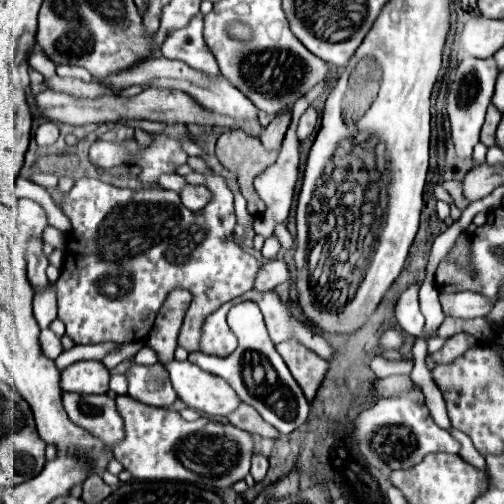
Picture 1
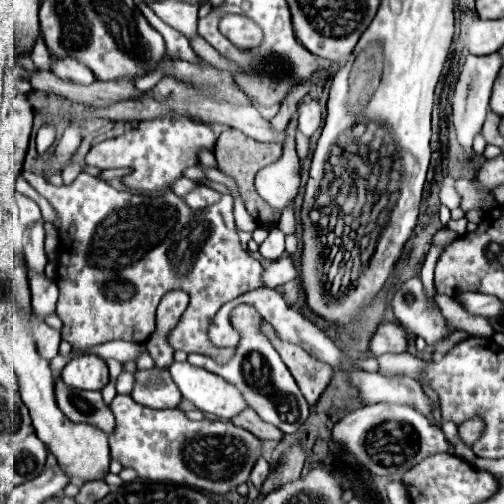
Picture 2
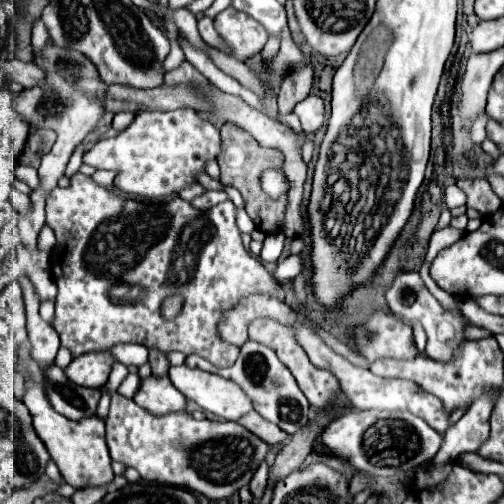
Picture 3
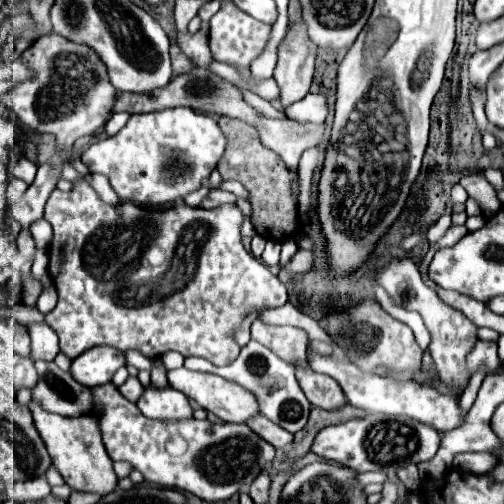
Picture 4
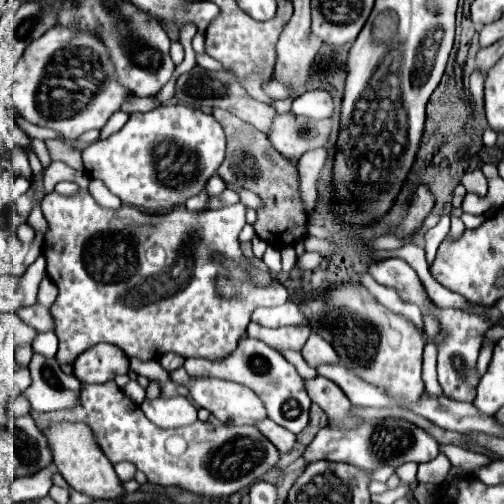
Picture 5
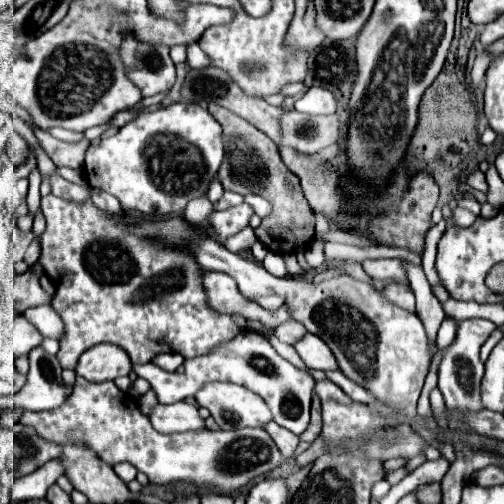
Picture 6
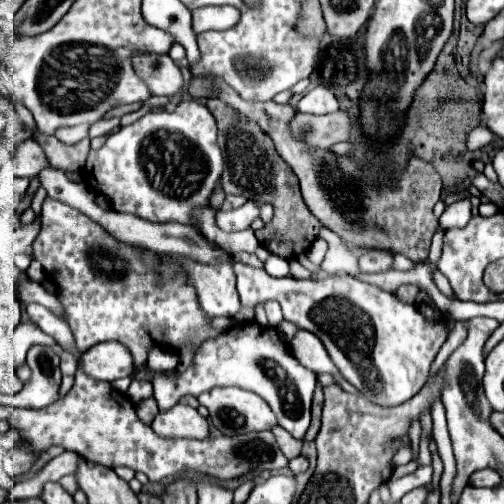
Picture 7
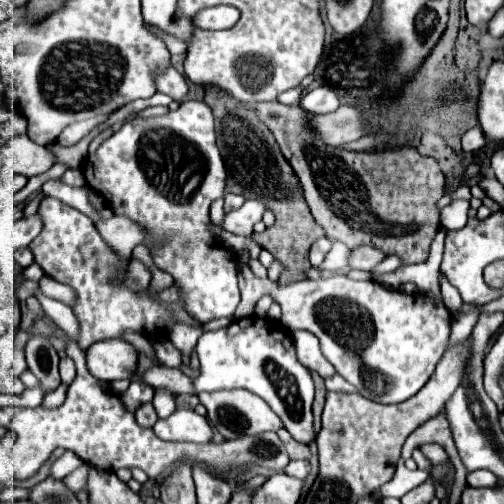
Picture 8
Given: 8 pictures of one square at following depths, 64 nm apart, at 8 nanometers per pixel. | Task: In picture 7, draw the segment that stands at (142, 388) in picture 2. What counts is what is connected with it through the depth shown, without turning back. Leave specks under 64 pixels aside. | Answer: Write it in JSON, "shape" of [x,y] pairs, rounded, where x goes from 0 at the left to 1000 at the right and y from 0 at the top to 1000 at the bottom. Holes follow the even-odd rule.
{"shape":[[[349,802],[341,813],[317,817],[306,829],[302,853],[321,869],[405,873],[413,869],[413,833],[401,829],[389,810]]]}

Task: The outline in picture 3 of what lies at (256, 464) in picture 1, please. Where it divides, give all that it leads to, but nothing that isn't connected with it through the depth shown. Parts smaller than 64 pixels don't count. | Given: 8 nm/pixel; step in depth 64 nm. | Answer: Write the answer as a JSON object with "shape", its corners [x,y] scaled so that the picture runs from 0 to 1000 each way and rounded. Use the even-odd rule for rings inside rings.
{"shape":[[[524,917],[524,921],[508,933],[508,940],[504,940],[500,956],[496,956],[496,976],[500,976],[500,984],[504,984],[508,992],[516,992],[516,988],[524,984],[528,964],[532,964],[532,921]]]}

